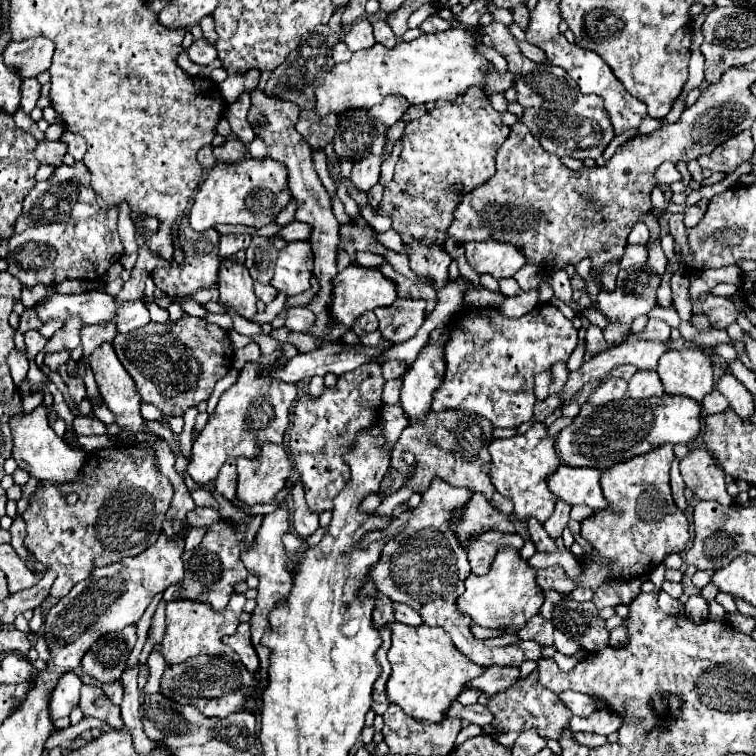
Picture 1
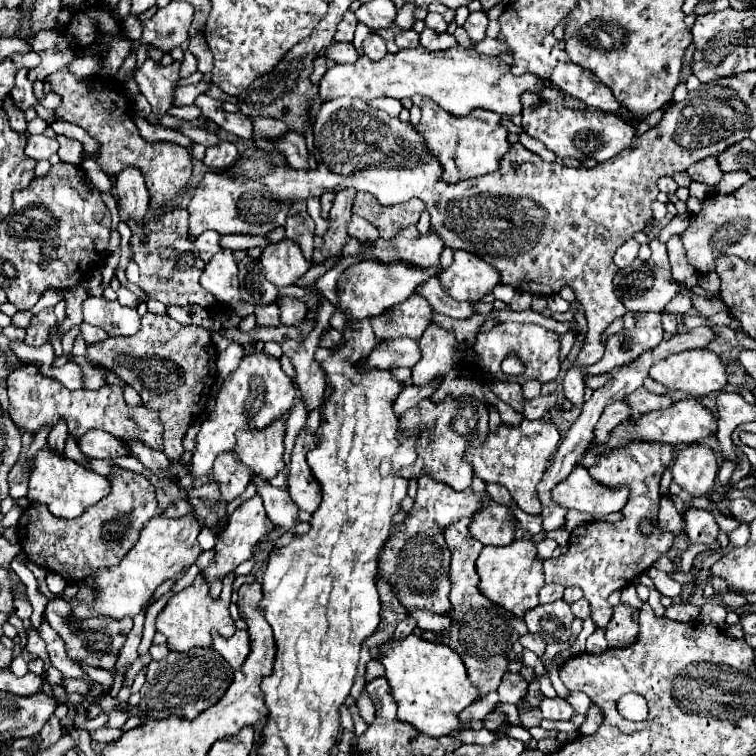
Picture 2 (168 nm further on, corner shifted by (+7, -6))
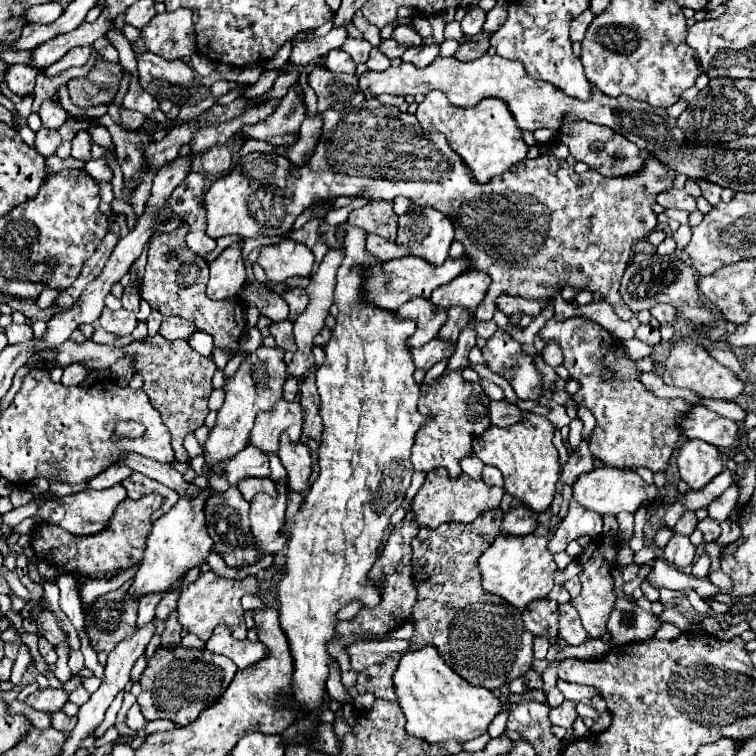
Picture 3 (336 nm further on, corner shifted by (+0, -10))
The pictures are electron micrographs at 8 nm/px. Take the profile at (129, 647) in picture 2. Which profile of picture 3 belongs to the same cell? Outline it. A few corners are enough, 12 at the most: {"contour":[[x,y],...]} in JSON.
{"contour":[[151,593],[139,599],[139,625],[155,617],[155,607],[163,597]]}

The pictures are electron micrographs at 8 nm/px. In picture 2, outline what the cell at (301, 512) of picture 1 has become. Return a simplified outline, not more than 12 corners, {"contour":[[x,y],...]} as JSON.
{"contour":[[252,477],[268,519],[284,531],[298,527],[288,491]]}

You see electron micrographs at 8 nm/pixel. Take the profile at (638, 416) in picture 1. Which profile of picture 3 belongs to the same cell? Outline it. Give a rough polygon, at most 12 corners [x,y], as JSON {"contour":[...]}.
{"contour":[[703,405],[683,419],[687,439],[731,447],[739,425]]}

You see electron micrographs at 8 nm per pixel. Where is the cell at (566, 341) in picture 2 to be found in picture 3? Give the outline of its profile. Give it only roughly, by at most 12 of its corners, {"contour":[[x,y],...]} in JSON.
{"contour":[[557,343],[545,345],[541,355],[553,369],[563,364]]}

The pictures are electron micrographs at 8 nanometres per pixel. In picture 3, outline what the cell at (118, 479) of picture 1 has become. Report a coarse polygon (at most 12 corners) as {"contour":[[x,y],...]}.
{"contour":[[161,495],[125,499],[103,533],[41,523],[33,551],[61,571],[123,571],[143,559]]}

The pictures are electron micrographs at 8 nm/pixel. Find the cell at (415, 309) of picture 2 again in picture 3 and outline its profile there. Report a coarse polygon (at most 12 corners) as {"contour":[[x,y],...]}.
{"contour":[[409,299],[397,309],[403,319],[413,319],[417,331],[411,347],[435,339],[447,321],[447,311],[429,299]]}

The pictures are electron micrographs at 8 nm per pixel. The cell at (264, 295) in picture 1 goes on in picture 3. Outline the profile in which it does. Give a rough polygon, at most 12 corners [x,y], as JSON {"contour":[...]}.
{"contour":[[271,323],[277,347],[295,351],[293,323]]}

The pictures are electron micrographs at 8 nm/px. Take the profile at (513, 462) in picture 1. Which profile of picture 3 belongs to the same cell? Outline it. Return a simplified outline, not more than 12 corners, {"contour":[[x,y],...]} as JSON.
{"contour":[[521,413],[473,435],[473,453],[535,513],[559,481],[555,429]]}

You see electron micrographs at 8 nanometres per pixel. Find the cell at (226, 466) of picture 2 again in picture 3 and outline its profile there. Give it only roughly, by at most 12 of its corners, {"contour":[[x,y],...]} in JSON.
{"contour":[[253,445],[231,457],[231,485],[247,477],[269,477],[269,457]]}

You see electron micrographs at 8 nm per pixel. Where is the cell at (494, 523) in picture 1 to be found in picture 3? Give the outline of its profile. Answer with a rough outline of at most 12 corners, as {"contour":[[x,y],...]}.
{"contour":[[527,507],[505,513],[501,533],[529,535],[537,529],[537,513]]}

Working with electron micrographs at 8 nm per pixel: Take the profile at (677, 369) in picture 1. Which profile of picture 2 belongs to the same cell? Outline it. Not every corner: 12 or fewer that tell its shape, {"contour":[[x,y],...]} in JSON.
{"contour":[[708,349],[658,361],[650,377],[668,391],[704,397],[726,385]]}

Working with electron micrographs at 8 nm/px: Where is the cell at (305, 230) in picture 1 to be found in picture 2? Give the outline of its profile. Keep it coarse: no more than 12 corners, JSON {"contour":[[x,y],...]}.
{"contour":[[222,235],[224,249],[230,251],[264,249],[268,237]]}

